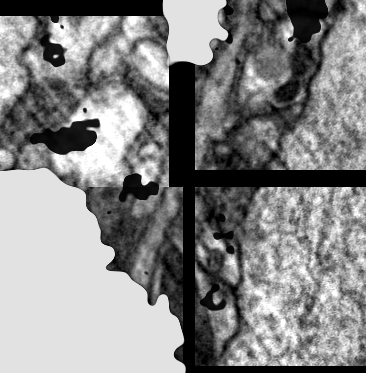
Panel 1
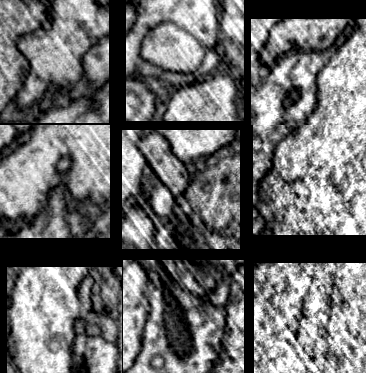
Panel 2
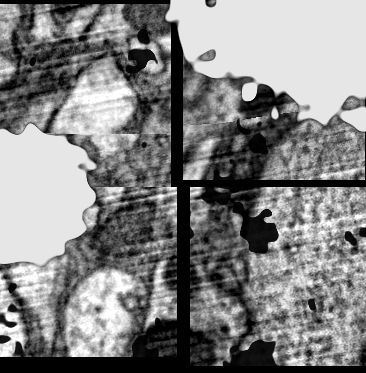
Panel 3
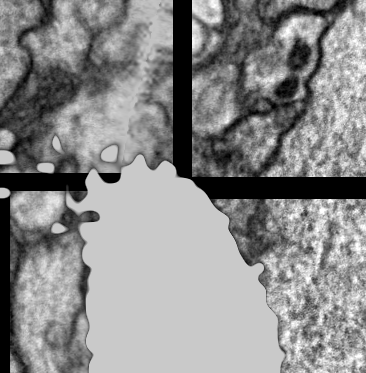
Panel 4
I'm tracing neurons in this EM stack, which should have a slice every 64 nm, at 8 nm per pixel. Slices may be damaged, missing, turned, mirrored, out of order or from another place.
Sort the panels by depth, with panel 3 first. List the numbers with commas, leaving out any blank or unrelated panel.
3, 1, 4, 2

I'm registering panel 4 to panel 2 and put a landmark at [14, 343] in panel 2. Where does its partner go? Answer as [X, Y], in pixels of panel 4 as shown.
[16, 339]

